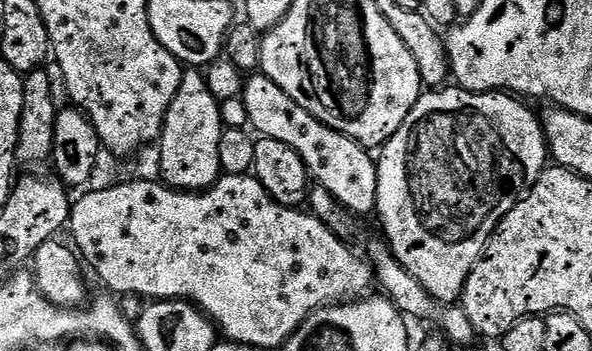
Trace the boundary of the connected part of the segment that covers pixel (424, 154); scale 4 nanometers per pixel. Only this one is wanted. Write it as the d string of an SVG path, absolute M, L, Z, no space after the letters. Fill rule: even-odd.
M447 85L441 89L427 90L416 101L412 113L404 117L404 125L396 129L394 136L380 148L377 156L378 165L378 188L376 189L376 216L382 222L381 234L390 246L399 265L412 275L434 297L442 303L457 304L462 298L462 290L472 273L472 269L481 261L486 253L488 241L494 235L494 230L502 220L513 209L513 207L524 198L534 182L541 177L548 166L548 148L546 146L546 134L542 128L542 120L537 114L533 115L525 107L521 98L510 93L499 93L496 91L467 91L457 85Z

